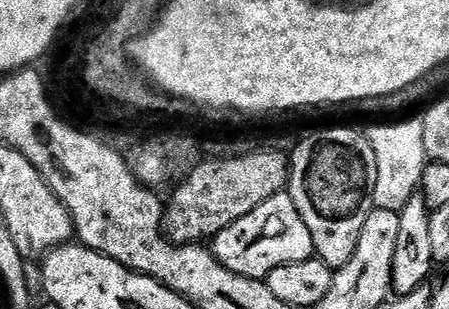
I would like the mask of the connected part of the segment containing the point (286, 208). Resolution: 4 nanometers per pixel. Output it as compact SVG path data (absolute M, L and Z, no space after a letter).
M288 192L263 200L255 212L247 212L243 220L235 220L235 224L223 228L211 239L211 249L223 268L258 280L264 280L275 268L283 268L283 264L299 264L314 257L311 232L303 224L303 216L299 216L299 208L295 208L295 200L291 200Z

